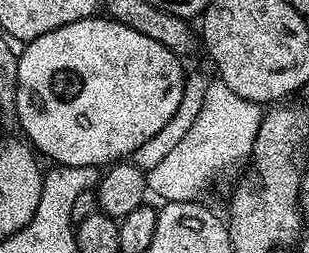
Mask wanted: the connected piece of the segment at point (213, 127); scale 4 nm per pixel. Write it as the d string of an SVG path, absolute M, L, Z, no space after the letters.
M209 81L202 110L190 132L154 168L146 171L149 191L164 202L199 199L200 193L223 170L230 169L239 158L247 159L251 155L264 116L261 103L238 96L238 92L232 91L225 82Z

